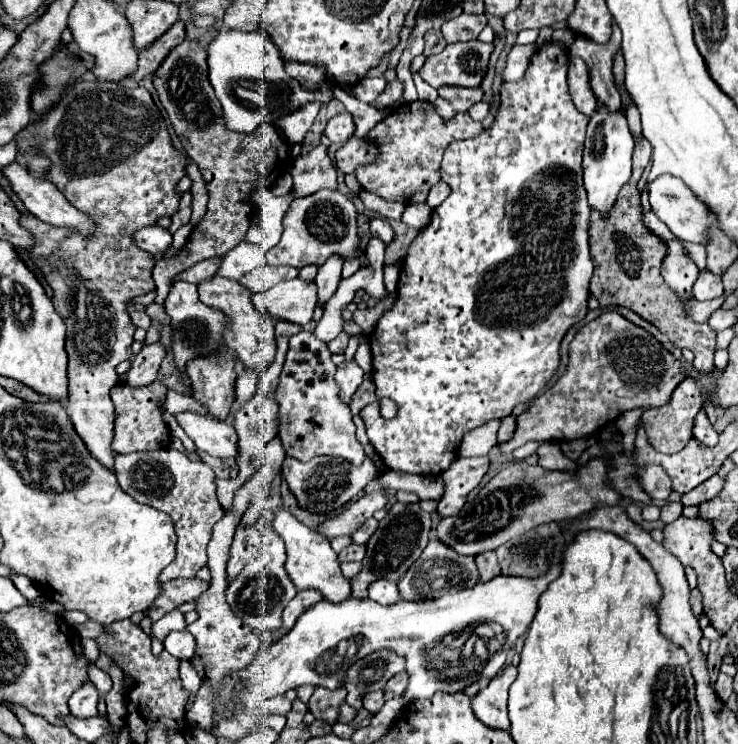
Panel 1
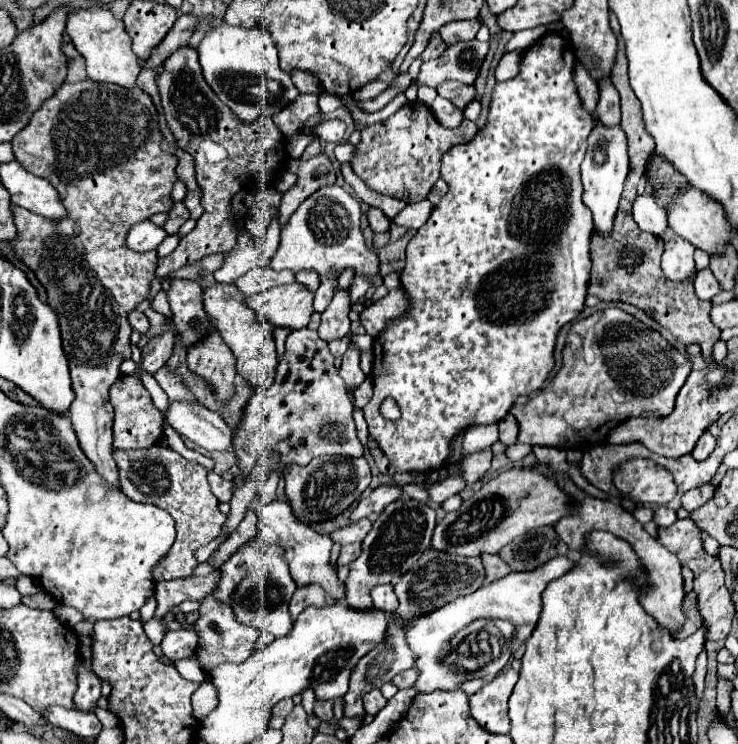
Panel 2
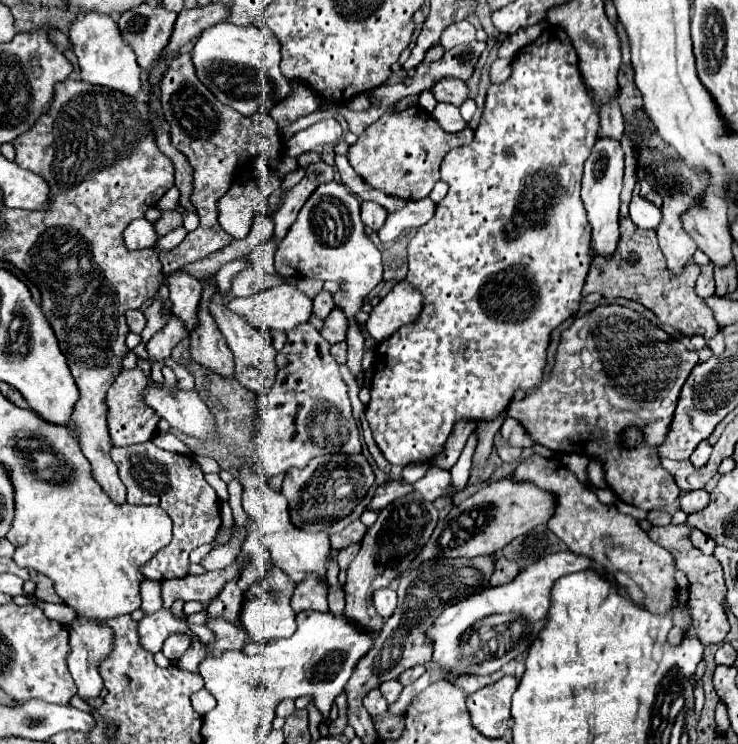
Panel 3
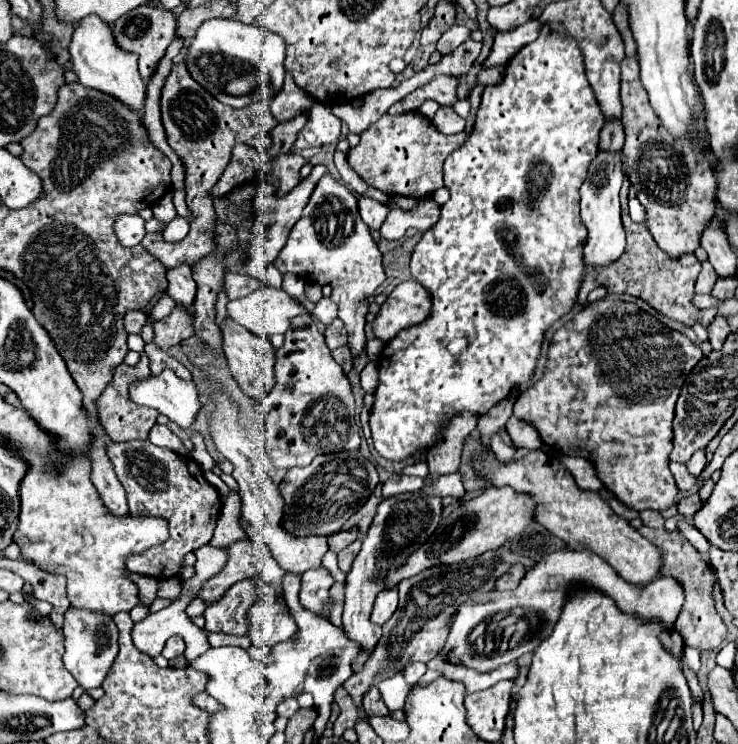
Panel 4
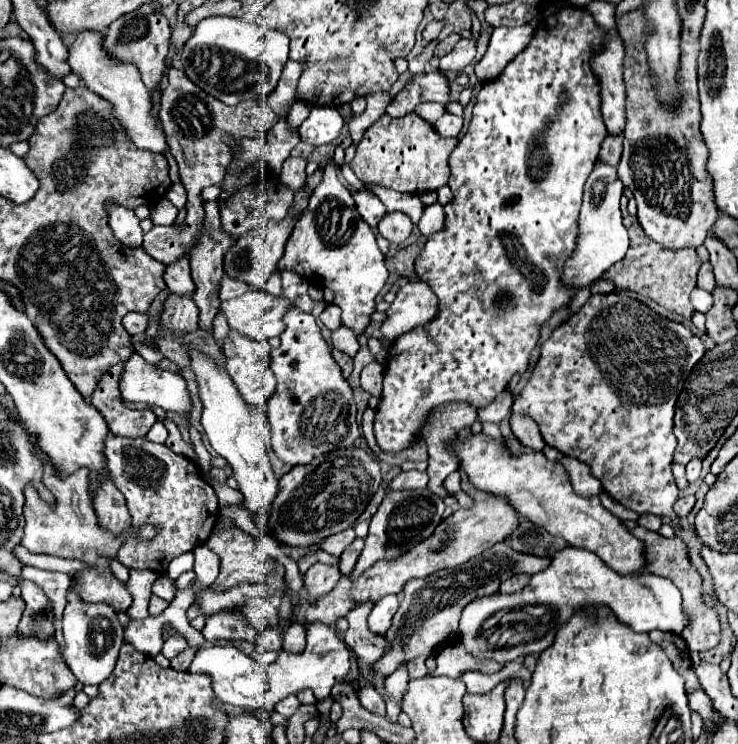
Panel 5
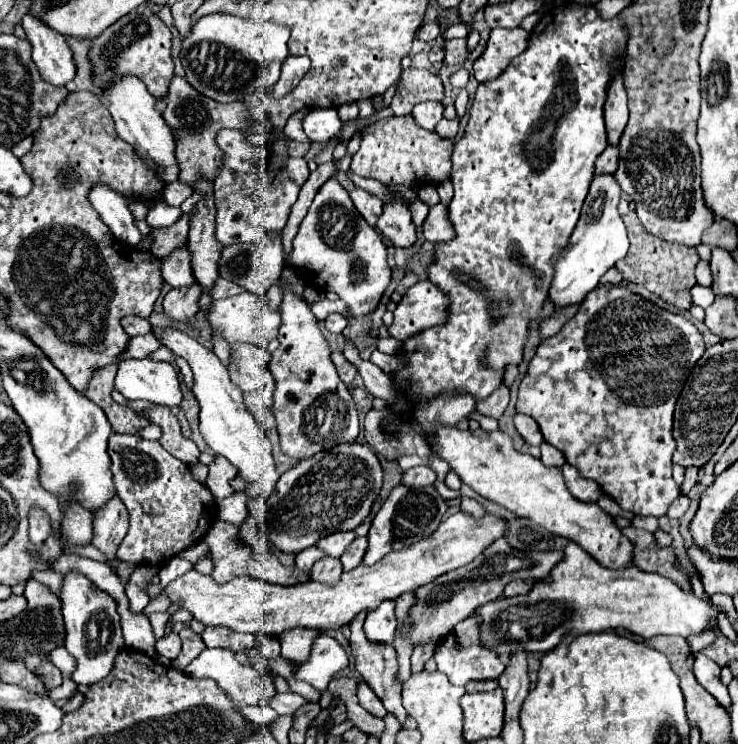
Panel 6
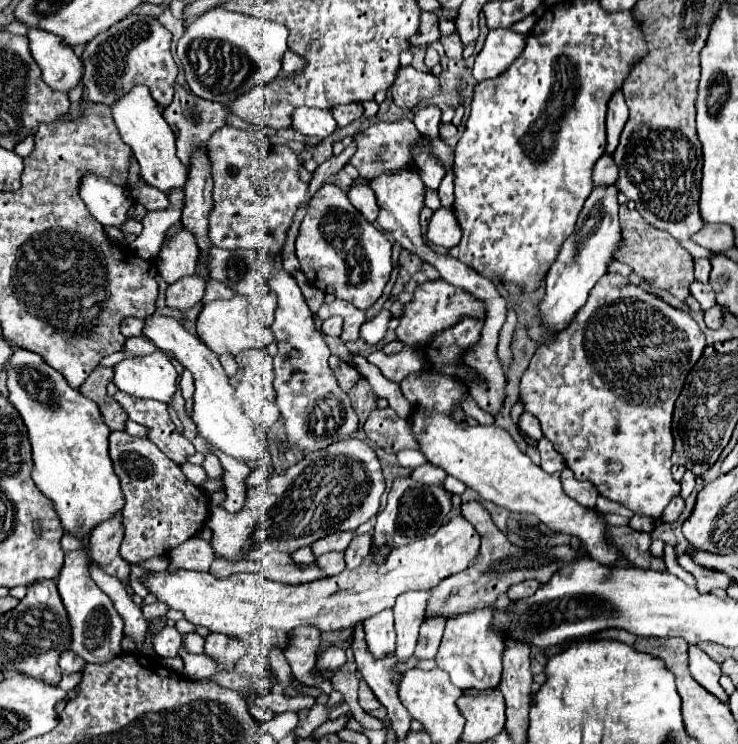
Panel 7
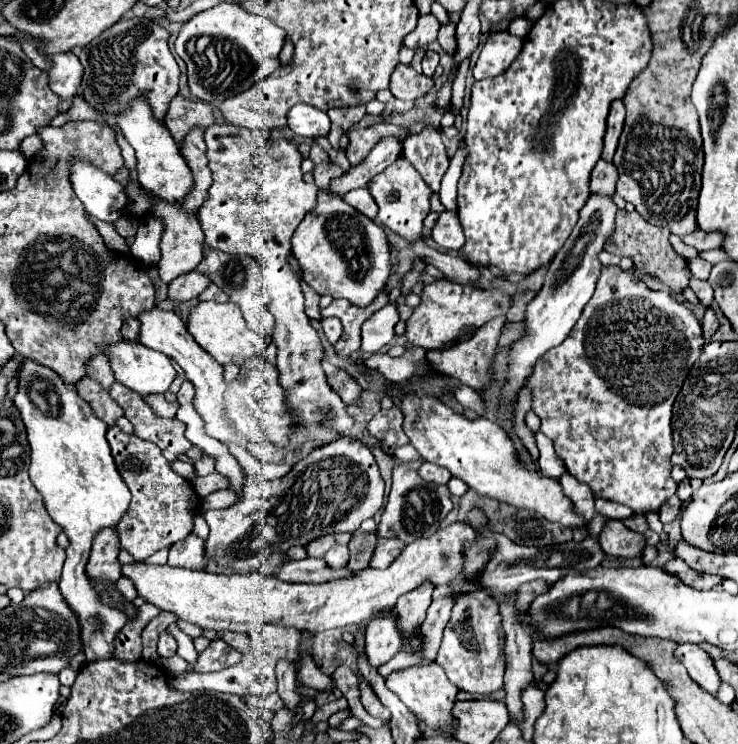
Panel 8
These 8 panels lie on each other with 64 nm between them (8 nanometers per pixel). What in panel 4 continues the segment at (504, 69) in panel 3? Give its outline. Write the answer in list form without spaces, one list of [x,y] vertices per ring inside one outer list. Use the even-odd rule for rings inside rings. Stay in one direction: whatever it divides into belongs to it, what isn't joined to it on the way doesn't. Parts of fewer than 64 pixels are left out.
[[[502,66],[502,68],[490,68],[490,70],[480,70],[480,74],[478,74],[476,82],[469,90],[469,94],[472,92],[472,89],[479,84],[483,85],[498,84],[498,82],[502,80],[502,76],[504,76],[504,66]]]

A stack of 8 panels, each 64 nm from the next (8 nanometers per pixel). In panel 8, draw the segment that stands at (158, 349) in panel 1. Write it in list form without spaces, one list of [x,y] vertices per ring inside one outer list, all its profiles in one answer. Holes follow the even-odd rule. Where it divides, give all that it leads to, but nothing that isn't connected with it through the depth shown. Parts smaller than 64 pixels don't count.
[[[188,272],[178,276],[174,282],[170,282],[168,286],[168,298],[176,300],[176,302],[186,302],[196,298],[206,286],[210,284],[210,278],[202,272]]]

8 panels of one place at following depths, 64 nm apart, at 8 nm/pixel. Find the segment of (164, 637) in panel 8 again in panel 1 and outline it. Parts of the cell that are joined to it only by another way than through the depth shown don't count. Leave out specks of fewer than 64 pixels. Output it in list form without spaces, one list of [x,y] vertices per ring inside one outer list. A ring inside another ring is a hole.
[[[186,630],[170,632],[164,638],[164,650],[178,660],[190,660],[194,656],[194,636]]]

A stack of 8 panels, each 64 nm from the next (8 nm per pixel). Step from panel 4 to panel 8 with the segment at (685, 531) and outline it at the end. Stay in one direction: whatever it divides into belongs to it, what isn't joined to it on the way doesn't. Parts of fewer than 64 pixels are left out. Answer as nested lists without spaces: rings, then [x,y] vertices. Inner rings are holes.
[[[620,266],[602,268],[596,292],[570,336],[538,360],[534,376],[528,380],[528,386],[534,390],[532,410],[542,420],[540,430],[554,442],[556,454],[564,460],[566,470],[588,484],[596,498],[630,506],[634,512],[656,512],[664,500],[676,494],[678,484],[670,476],[670,456],[674,453],[672,410],[702,346],[700,322],[670,292],[650,290],[634,270],[624,272]],[[626,298],[644,298],[644,306],[610,306]]]

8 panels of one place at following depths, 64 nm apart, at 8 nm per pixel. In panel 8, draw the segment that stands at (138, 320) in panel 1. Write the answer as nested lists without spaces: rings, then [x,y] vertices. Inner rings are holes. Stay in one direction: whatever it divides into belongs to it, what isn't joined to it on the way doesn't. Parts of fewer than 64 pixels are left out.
[[[136,318],[124,320],[124,326],[122,326],[124,340],[138,340],[138,328],[140,328],[140,324],[138,324]]]

